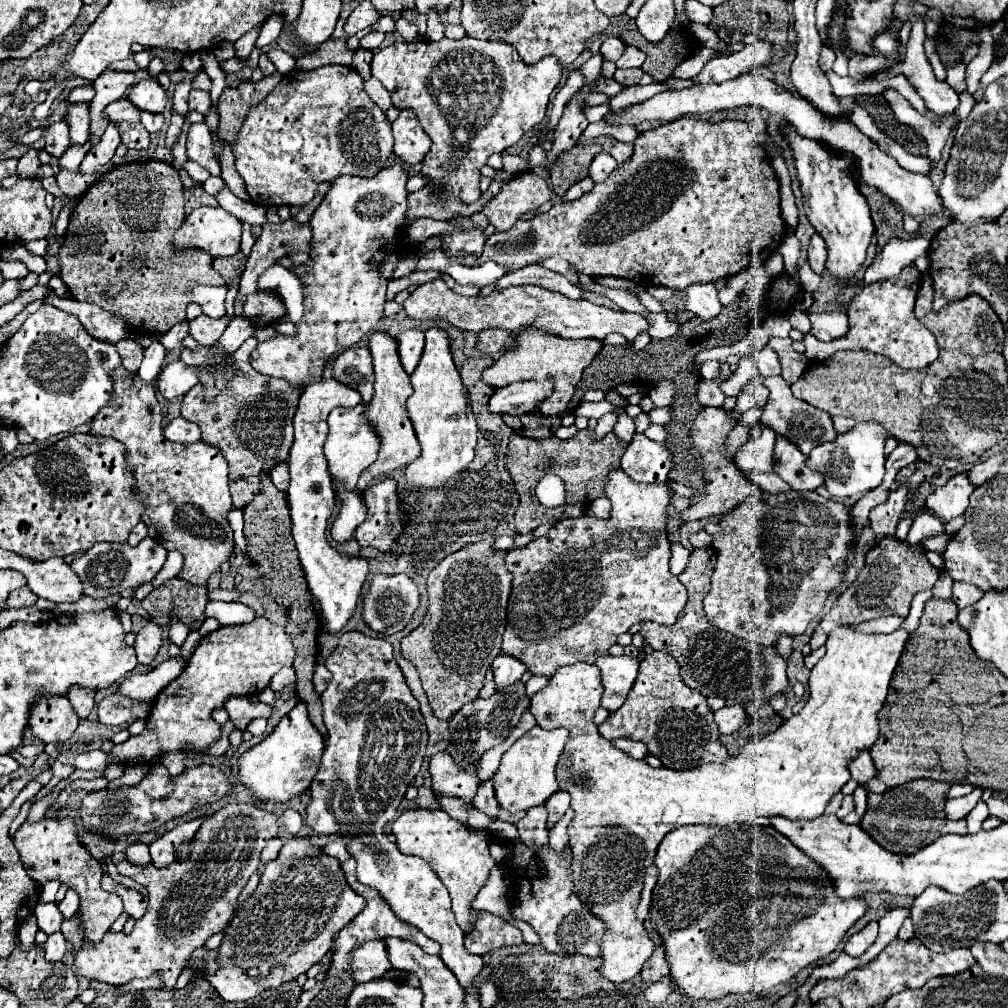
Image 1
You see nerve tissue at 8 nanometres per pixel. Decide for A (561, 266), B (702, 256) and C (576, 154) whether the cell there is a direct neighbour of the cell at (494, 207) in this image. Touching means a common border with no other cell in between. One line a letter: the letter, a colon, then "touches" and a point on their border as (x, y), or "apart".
A: apart
B: touches (511, 227)
C: touches (551, 189)

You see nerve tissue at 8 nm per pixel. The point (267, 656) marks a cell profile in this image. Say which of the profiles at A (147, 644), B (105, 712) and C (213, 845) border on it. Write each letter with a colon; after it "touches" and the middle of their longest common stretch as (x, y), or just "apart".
A: apart
B: touches (150, 711)
C: apart

